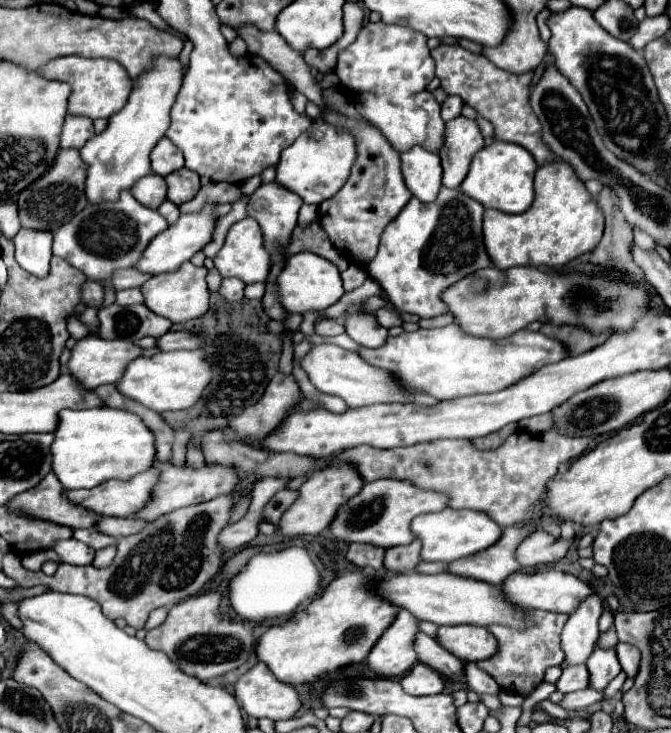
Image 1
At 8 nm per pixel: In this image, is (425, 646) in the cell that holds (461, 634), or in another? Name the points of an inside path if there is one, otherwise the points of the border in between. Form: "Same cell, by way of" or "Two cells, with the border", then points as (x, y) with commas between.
Two cells, with the border (437, 638), (438, 643), (444, 649), (447, 649), (450, 653), (453, 653), (456, 657), (463, 659), (467, 663)

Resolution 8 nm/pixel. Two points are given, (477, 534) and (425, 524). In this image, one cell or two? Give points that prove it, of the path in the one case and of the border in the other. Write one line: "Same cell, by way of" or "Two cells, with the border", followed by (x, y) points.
Same cell, by way of (451, 529)

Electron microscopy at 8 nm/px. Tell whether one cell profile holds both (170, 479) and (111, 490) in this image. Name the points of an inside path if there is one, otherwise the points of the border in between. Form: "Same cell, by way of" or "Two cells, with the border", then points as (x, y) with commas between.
Two cells, with the border (136, 516), (138, 514), (138, 511), (141, 511), (151, 501), (155, 484), (159, 483), (159, 476), (161, 475), (162, 469)

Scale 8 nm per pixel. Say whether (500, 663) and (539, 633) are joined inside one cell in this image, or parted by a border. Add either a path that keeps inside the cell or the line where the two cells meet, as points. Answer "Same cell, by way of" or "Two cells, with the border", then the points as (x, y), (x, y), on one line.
Same cell, by way of (506, 657)

